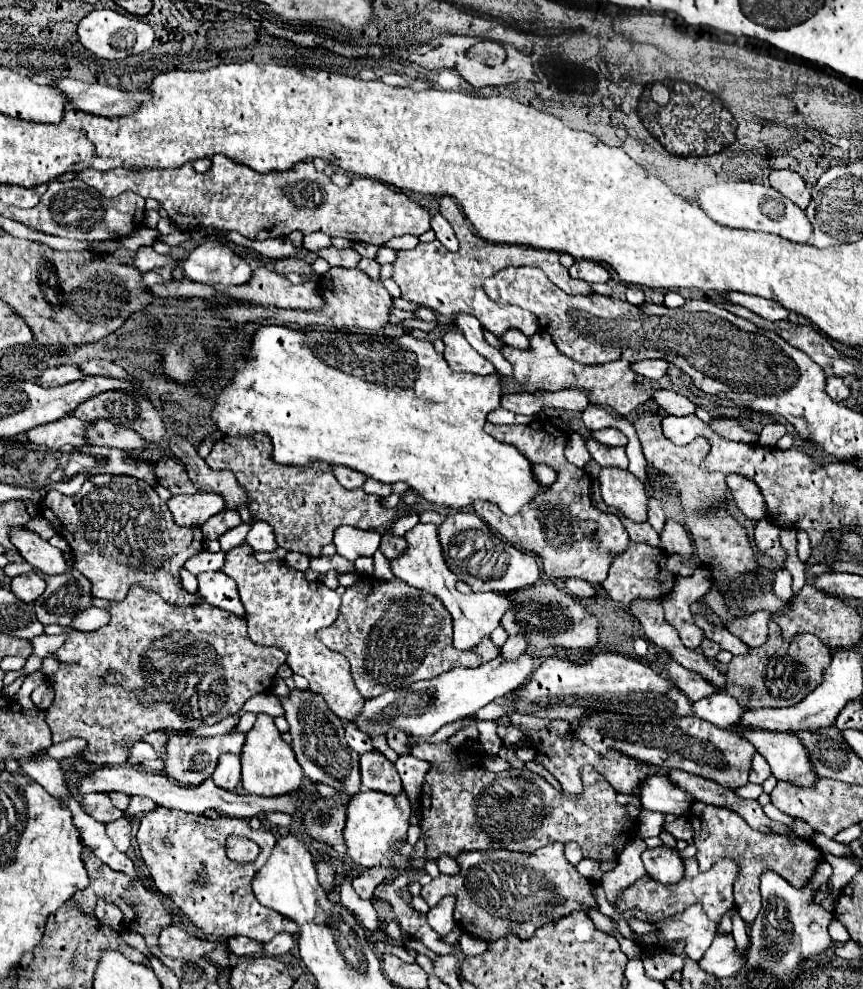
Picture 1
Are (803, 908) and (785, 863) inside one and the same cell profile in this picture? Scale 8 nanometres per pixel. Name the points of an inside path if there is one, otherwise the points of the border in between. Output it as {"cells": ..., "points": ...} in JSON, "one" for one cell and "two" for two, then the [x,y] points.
{"cells":"two","points":[[760,875],[764,871],[772,870],[788,881],[792,887],[802,888],[814,876],[817,867]]}

